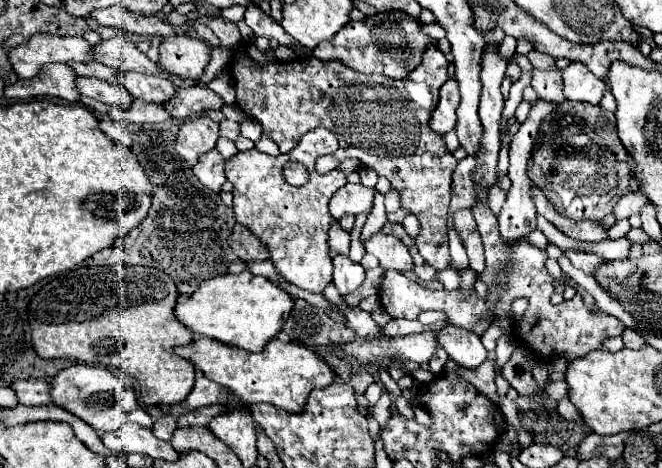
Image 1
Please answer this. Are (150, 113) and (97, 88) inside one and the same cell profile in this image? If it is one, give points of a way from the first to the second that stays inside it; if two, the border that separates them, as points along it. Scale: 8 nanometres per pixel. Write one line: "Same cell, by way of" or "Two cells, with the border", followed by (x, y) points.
Two cells, with the border (108, 106), (120, 106), (122, 109), (129, 109), (129, 106), (131, 105), (133, 98)

